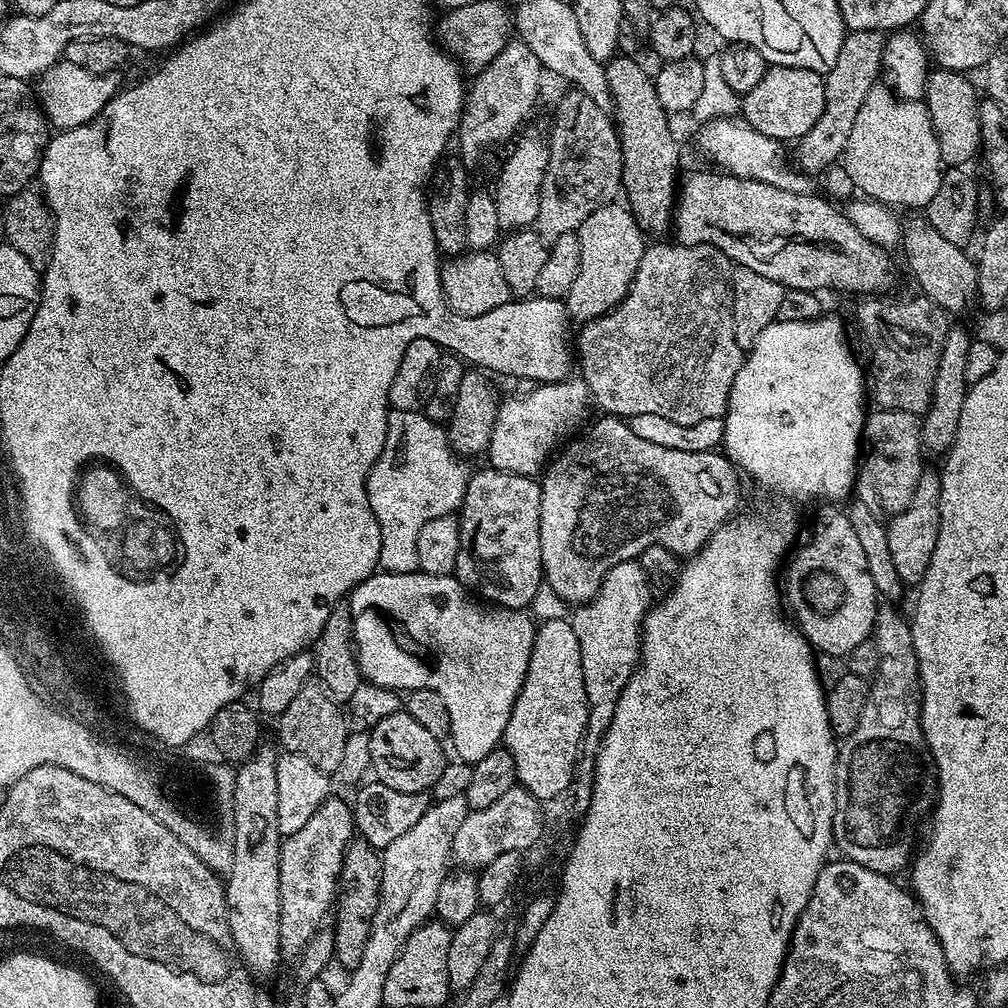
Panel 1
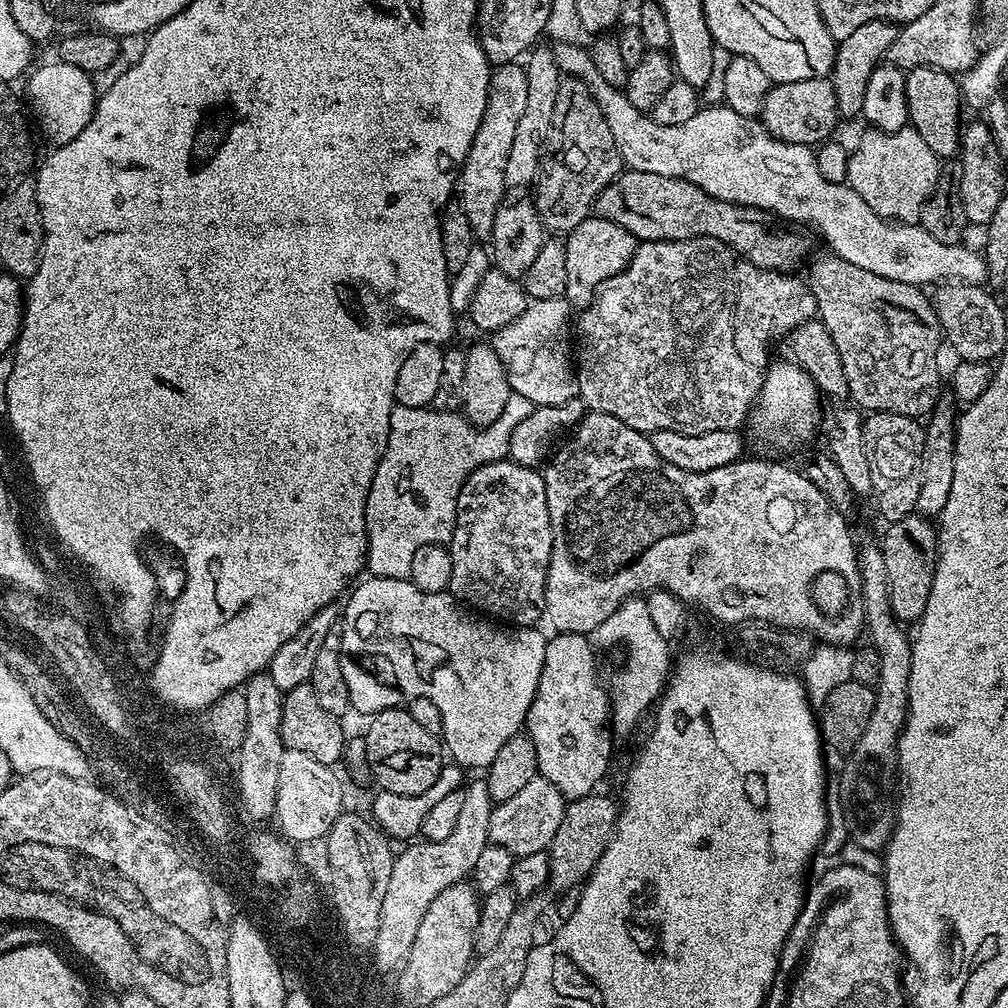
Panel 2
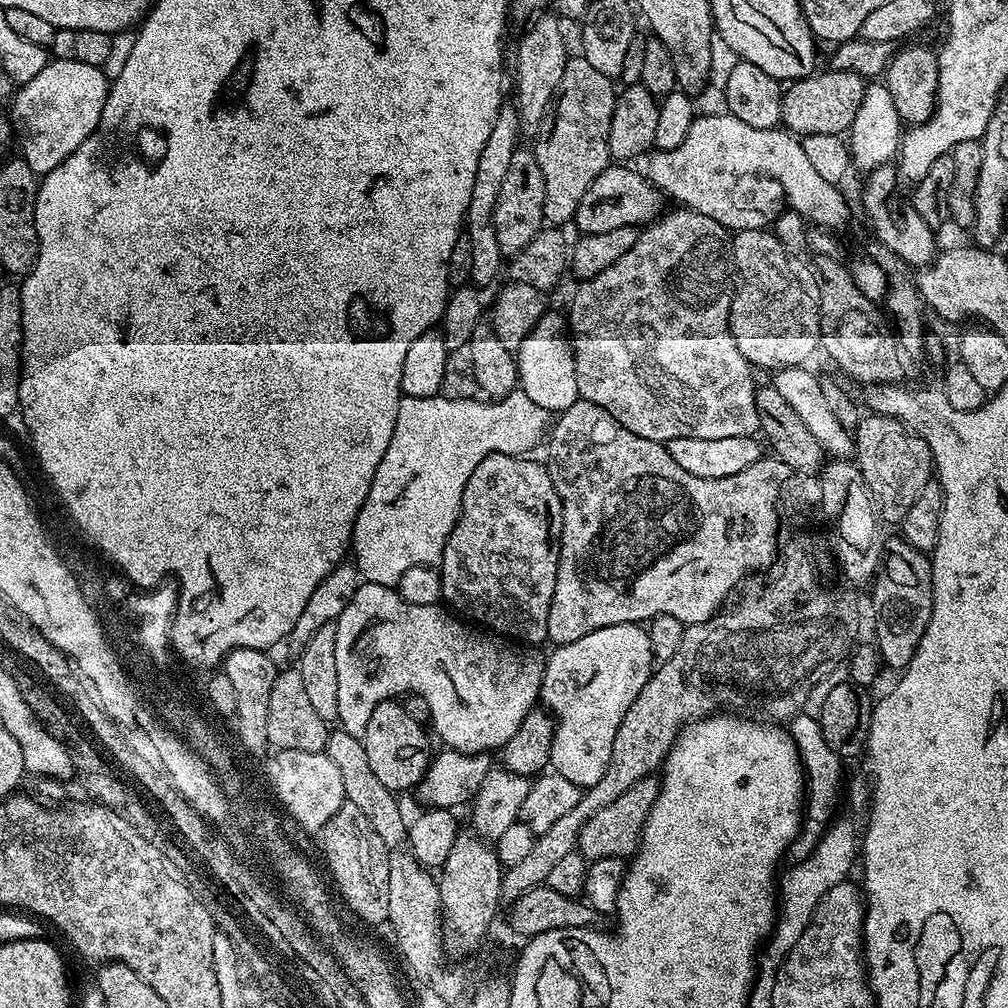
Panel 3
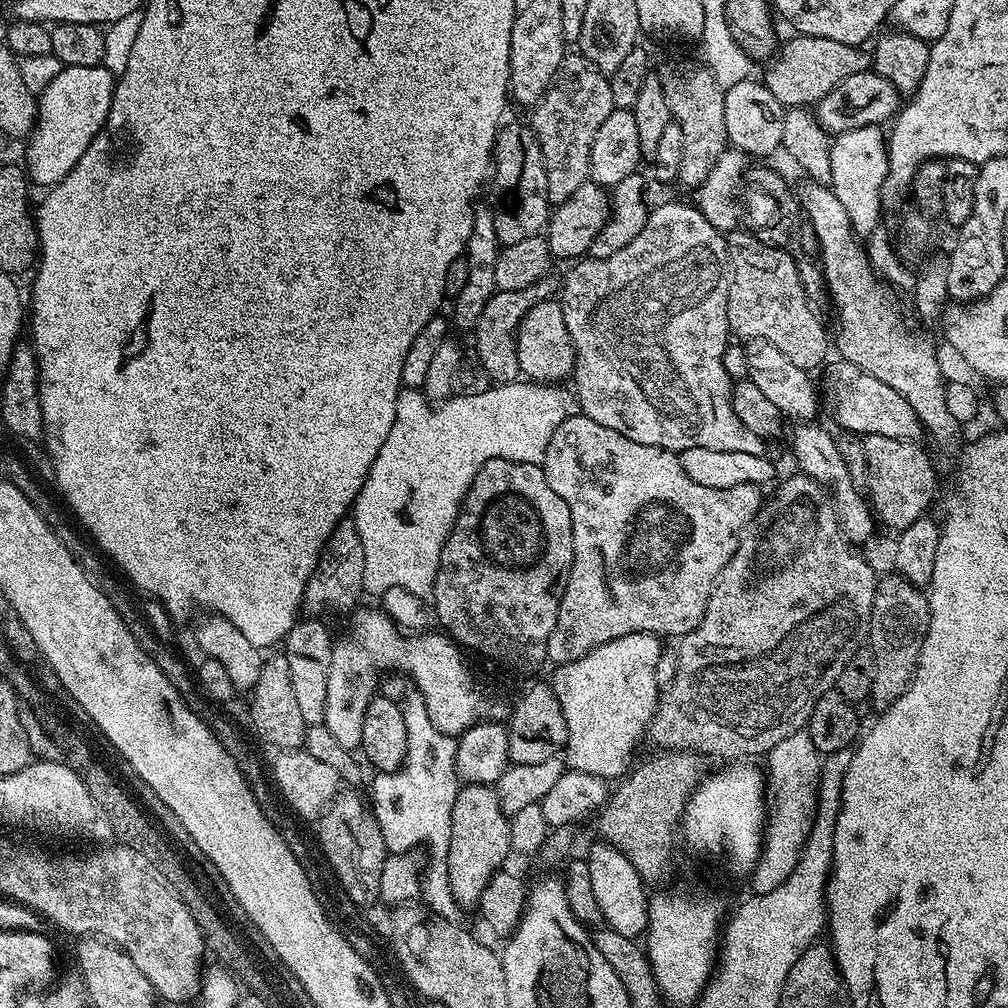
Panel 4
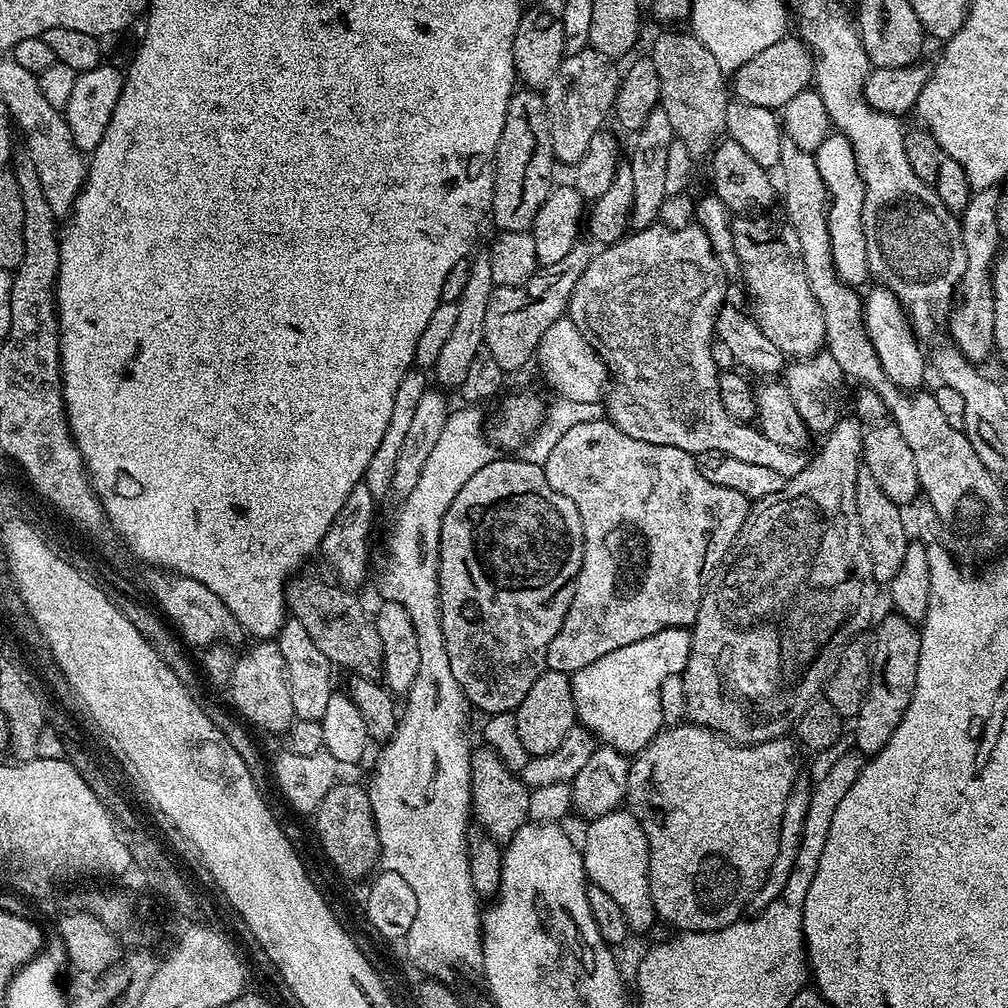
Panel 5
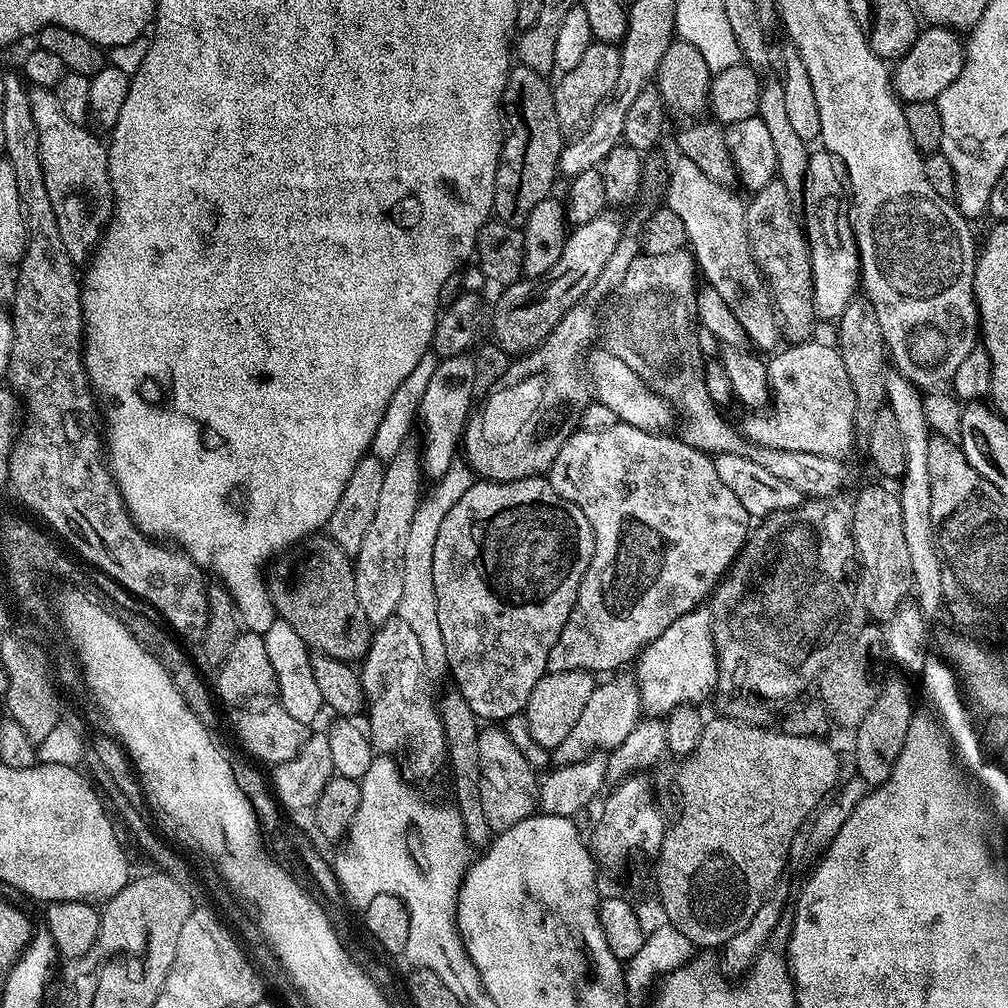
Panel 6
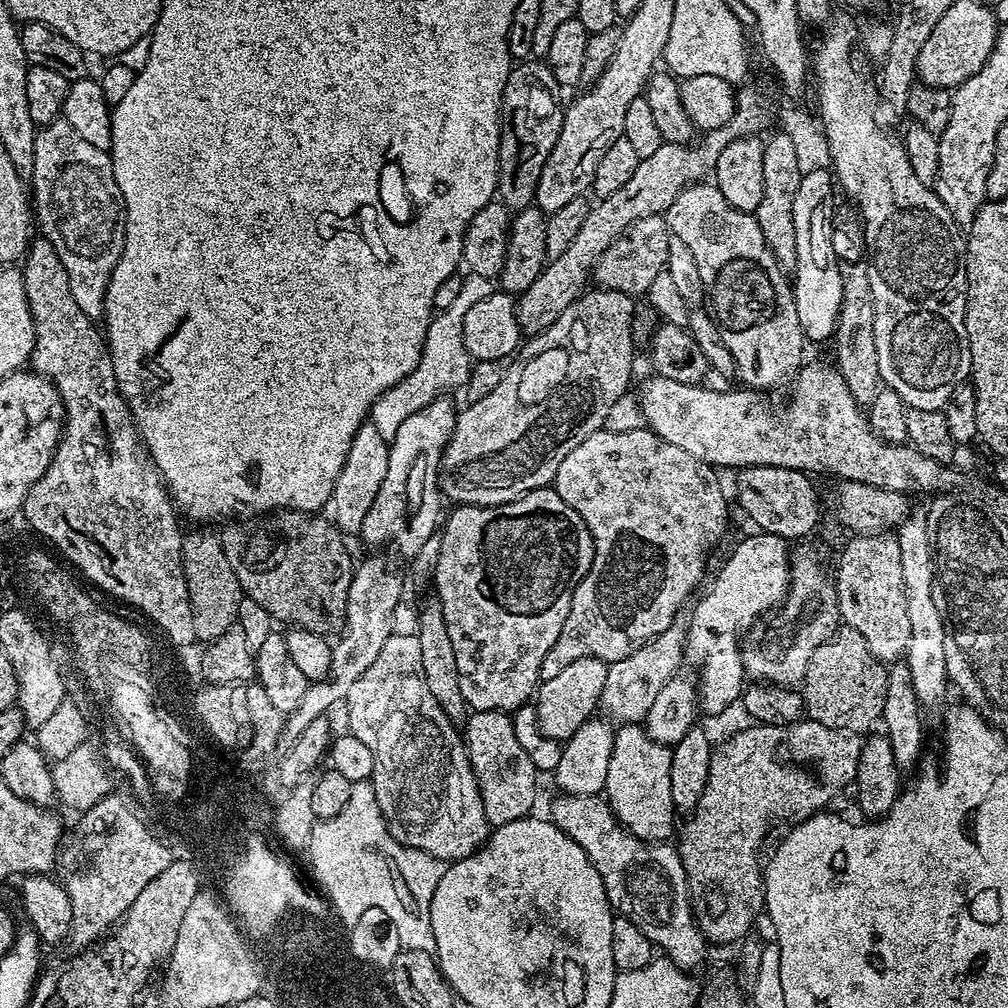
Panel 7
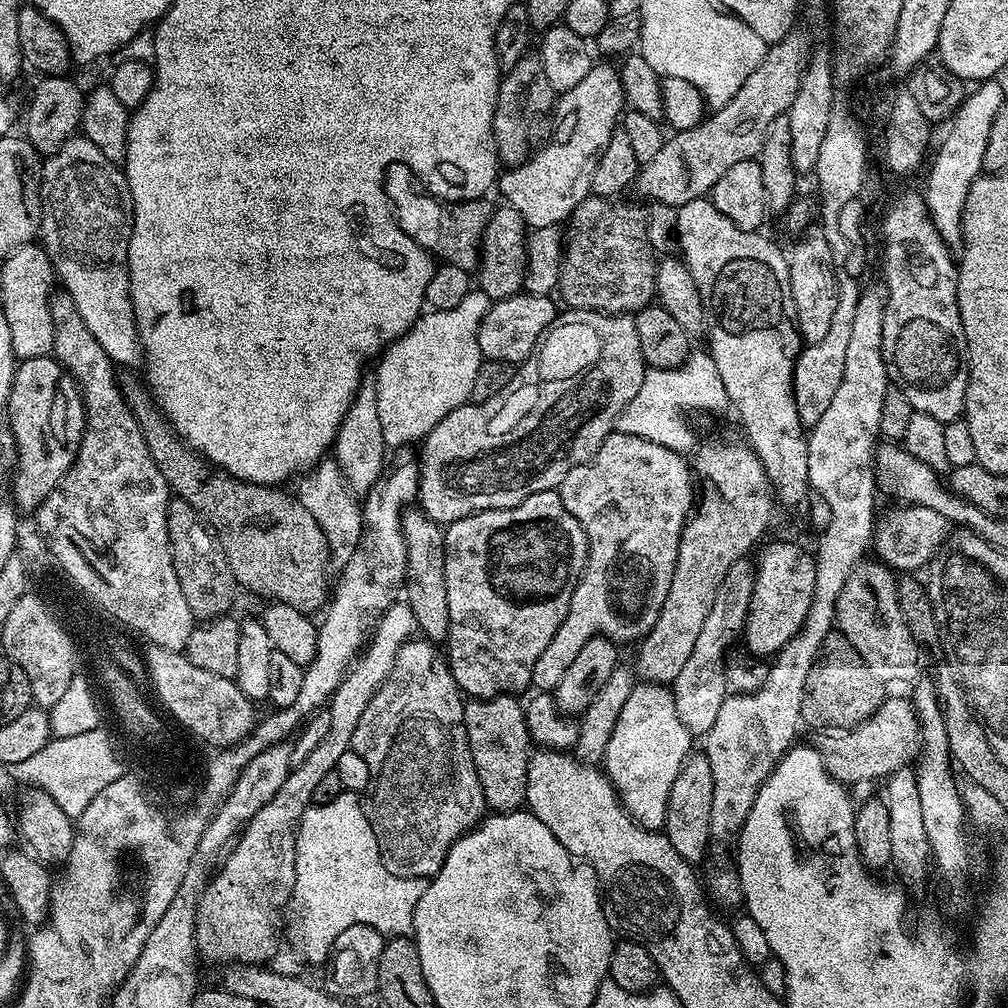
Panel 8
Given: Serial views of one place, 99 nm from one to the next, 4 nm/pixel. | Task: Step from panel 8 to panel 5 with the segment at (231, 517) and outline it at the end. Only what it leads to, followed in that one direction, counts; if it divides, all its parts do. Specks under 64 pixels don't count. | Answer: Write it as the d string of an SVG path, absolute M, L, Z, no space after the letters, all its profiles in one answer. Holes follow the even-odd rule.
M303 576L289 579L288 587L284 589L291 619L302 622L314 646L318 646L318 650L322 650L337 669L349 668L353 677L379 681L384 671L382 638L378 638L375 619L364 609L357 593L336 582L327 584L316 576Z

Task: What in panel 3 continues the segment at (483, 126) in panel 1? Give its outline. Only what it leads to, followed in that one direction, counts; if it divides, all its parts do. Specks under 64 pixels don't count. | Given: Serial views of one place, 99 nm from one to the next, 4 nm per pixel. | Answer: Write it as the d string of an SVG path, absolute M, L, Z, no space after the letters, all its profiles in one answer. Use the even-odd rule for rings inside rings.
M501 107L498 118L494 122L494 130L490 130L490 138L486 138L486 146L482 146L482 154L478 157L478 172L474 174L474 190L470 190L466 217L466 239L472 248L472 280L476 282L492 280L502 272L502 253L498 246L498 234L494 234L492 215L494 202L498 202L500 183L502 178L506 178L510 158L518 147L516 136L520 135L520 118L516 115L515 107Z

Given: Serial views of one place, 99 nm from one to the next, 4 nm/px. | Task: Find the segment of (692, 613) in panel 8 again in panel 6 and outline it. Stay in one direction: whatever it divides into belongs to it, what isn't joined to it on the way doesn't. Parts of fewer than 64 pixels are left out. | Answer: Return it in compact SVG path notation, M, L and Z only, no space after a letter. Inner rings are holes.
M631 675L615 676L611 677L612 684L597 683L596 691L582 710L582 718L574 722L574 730L566 734L565 740L557 748L551 749L550 760L553 765L582 762L586 757L604 750L600 748L613 750L627 740L631 730L635 728L642 716L640 690Z

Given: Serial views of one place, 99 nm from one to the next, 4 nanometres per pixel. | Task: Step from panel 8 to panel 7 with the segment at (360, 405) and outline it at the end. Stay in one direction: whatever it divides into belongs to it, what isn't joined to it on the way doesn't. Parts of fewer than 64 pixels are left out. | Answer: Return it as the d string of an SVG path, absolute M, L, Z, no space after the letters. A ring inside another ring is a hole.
M365 422L354 434L354 440L350 442L350 452L346 454L346 462L342 466L342 472L338 474L338 482L334 482L332 499L330 501L330 519L333 526L345 537L355 537L362 530L362 522L366 522L366 514L370 514L370 506L374 506L374 498L382 486L382 478L386 478L386 466L388 465L389 441L378 434L378 430L370 423Z

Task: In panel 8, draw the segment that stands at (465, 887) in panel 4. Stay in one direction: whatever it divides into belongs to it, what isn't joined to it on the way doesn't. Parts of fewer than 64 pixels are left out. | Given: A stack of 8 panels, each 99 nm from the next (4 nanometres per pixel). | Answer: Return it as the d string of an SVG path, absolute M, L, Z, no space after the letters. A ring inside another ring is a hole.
M515 695L491 696L485 700L472 698L464 705L464 725L468 731L470 754L474 758L474 770L478 770L478 782L482 782L484 803L493 813L514 812L525 803L526 774L528 773L528 757L530 741L524 704Z

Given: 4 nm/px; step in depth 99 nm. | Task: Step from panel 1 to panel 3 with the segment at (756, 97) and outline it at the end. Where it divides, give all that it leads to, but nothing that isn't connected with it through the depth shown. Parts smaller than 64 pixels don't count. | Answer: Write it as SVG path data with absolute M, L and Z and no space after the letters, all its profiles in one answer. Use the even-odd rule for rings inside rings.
M820 70L811 76L803 76L801 80L791 81L780 97L780 124L800 138L810 134L839 136L847 133L854 122L854 114L858 114L858 108L862 106L865 87L865 77L831 70Z

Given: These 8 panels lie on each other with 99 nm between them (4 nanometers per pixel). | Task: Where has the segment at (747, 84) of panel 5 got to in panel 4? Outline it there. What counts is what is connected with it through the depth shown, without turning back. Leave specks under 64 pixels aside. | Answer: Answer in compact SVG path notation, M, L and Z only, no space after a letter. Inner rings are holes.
M813 36L791 37L793 40L781 43L778 51L767 61L762 82L778 98L778 102L788 108L815 106L836 84L841 84L850 74L862 74L872 68L871 51L863 47L834 42L830 38L814 38Z

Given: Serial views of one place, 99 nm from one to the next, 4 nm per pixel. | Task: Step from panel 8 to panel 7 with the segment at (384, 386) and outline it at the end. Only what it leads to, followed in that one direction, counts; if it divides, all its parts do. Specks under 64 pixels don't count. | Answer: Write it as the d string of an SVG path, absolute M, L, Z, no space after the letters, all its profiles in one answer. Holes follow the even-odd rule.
M468 272L462 279L462 290L458 290L458 298L454 298L454 303L433 315L432 321L430 321L426 330L426 338L422 346L422 354L418 358L418 366L414 366L414 370L410 370L410 374L406 374L406 378L402 378L402 382L390 386L390 390L383 392L372 407L370 423L378 430L378 434L382 434L384 440L391 442L394 434L398 434L398 426L402 426L402 422L406 418L410 418L410 414L414 414L422 406L429 404L434 398L434 394L443 393L445 391L444 384L456 384L459 380L461 383L460 356L462 357L462 341L460 331L462 330L462 318L466 316L466 310L470 310L470 306L474 306L474 302L482 302L482 298L493 295L494 284L493 288L492 284L493 281L489 277Z

